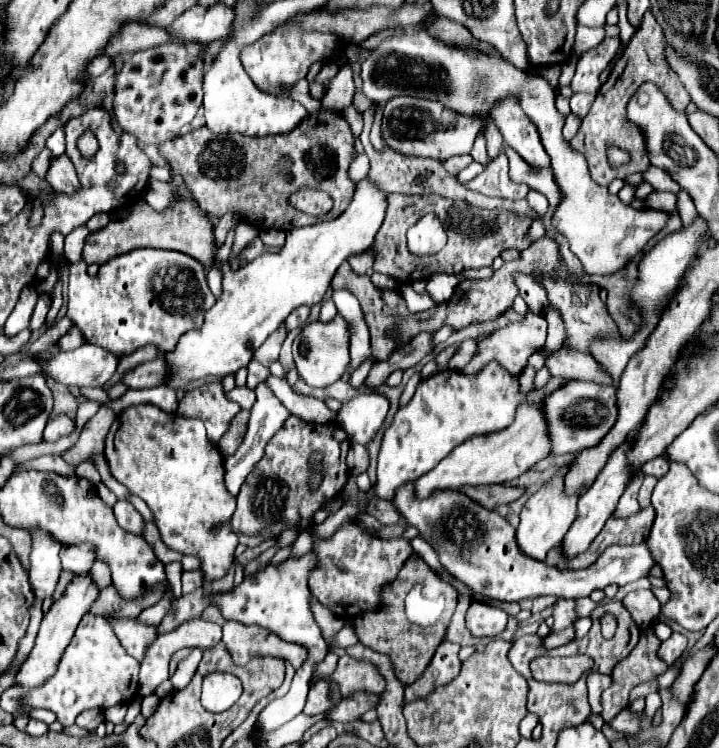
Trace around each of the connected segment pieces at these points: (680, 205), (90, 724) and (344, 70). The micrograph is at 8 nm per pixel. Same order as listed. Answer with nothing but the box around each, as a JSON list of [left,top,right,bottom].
[[677,191,697,225],[75,709,105,732],[321,65,353,111]]

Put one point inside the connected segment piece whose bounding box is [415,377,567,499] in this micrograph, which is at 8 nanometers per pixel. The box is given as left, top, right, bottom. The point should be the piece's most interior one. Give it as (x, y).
(502, 456)

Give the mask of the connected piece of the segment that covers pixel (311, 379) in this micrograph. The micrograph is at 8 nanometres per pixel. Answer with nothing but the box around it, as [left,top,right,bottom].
[293,315,351,387]

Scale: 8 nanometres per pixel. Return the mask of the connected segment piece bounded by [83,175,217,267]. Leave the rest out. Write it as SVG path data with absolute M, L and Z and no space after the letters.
M173 175L171 177L171 185L175 187L175 201L163 209L163 211L155 211L151 209L145 201L139 201L131 207L129 215L121 221L113 221L107 227L99 229L97 233L89 233L87 243L83 247L83 259L91 265L91 263L105 263L111 257L129 253L133 249L141 249L141 247L153 247L153 249L171 249L171 251L179 251L185 253L193 259L197 259L203 267L213 267L215 255L217 255L217 243L215 243L215 235L213 235L213 223L209 221L207 213L193 201L189 189L185 187L183 179Z

